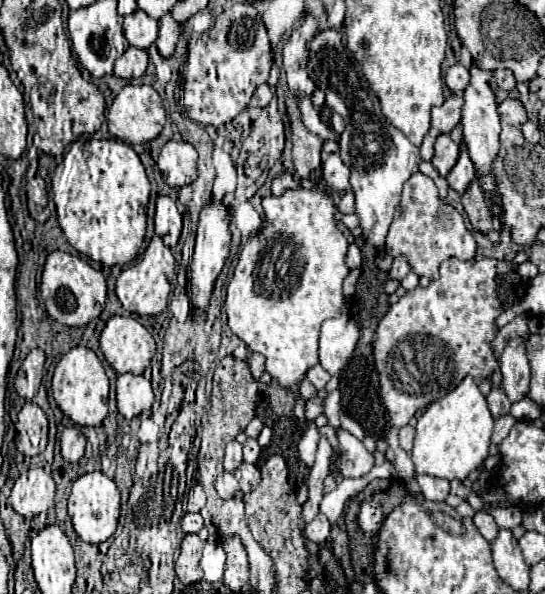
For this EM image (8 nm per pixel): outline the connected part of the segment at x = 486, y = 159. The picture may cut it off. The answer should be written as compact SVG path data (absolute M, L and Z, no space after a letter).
M476 65L470 67L470 85L464 89L464 107L462 107L462 129L464 129L464 143L472 157L476 171L480 173L480 183L484 191L490 195L490 201L496 197L496 181L492 175L492 161L498 153L498 137L500 137L500 117L496 111L496 97L494 97L494 73L478 69Z

